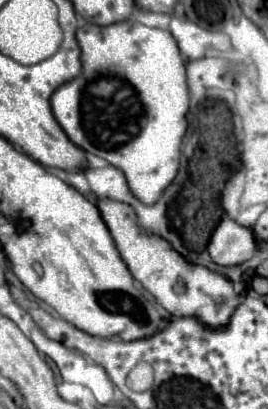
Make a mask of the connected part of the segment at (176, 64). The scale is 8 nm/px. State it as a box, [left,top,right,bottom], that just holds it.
[53,21,189,205]

